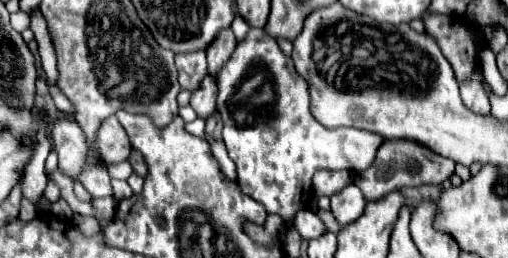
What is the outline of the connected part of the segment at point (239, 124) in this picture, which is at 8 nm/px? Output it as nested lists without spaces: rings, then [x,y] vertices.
[[[251,28],[243,42],[237,44],[229,64],[217,76],[217,112],[223,118],[223,140],[231,160],[237,166],[239,188],[261,202],[269,214],[279,214],[287,224],[291,224],[297,210],[309,206],[311,178],[317,170],[349,170],[359,174],[367,170],[381,146],[383,138],[377,132],[361,128],[325,128],[311,114],[311,94],[309,85],[295,72],[293,60],[281,52],[273,36],[263,28]]]

